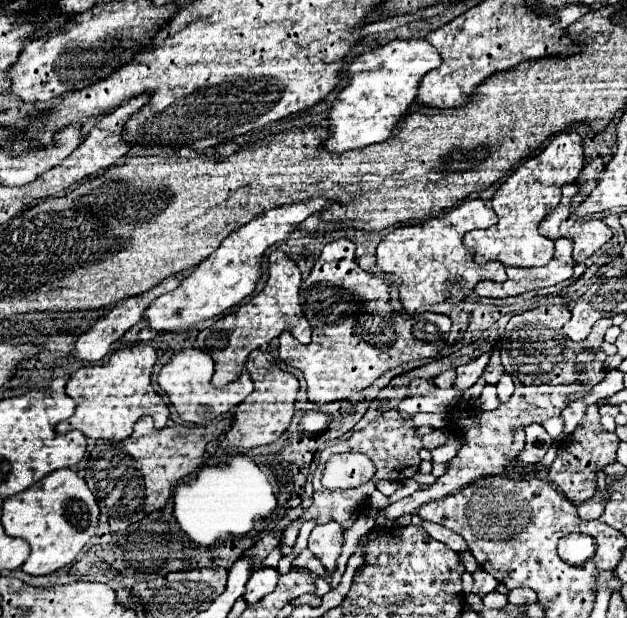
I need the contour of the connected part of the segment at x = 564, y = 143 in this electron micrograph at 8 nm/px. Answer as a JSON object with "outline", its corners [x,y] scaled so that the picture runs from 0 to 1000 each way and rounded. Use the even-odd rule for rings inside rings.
{"outline":[[[920,214],[888,217],[866,246],[841,256],[786,314],[783,333],[793,346],[793,362],[777,372],[751,372],[742,382],[742,398],[754,401],[767,421],[793,421],[805,430],[844,434],[872,427],[882,417],[882,388],[856,375],[860,359],[888,337],[895,324],[895,301],[917,294],[927,272],[933,269],[933,252],[927,239],[927,220]]]}

